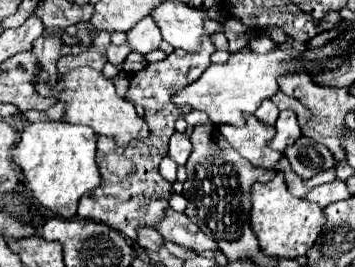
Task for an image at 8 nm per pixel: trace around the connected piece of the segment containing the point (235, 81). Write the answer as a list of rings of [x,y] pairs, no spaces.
[[[243,49],[239,53],[233,53],[223,65],[211,63],[195,83],[189,83],[183,87],[183,91],[177,91],[175,99],[171,101],[175,105],[191,105],[197,111],[205,111],[215,125],[243,127],[245,117],[253,115],[263,99],[269,99],[279,91],[277,79],[289,71],[299,71],[295,67],[289,69],[285,61],[291,59],[281,49],[267,55],[255,55],[249,49]]]

